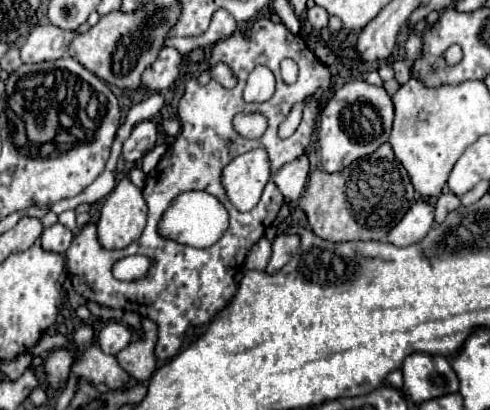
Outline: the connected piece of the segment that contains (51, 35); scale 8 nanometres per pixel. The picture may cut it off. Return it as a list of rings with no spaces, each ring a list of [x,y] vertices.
[[[39,25],[29,33],[25,45],[21,47],[21,61],[41,63],[41,61],[59,59],[67,51],[67,45],[73,37],[75,33],[57,29],[55,25]]]

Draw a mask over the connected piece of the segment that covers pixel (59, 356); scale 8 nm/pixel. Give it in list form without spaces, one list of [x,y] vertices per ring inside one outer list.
[[[53,351],[51,355],[47,355],[45,359],[45,373],[47,373],[47,379],[51,381],[51,387],[53,389],[61,389],[69,377],[69,369],[71,369],[71,363],[73,363],[73,353],[71,351]]]

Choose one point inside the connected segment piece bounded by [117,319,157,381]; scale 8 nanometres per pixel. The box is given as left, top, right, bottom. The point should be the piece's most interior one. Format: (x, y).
(137, 358)

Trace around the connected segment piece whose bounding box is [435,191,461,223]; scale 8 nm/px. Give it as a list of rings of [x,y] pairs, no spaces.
[[[445,191],[445,193],[439,197],[437,205],[435,205],[435,223],[443,223],[443,219],[447,217],[447,213],[455,211],[459,205],[461,205],[461,199],[459,199],[459,197],[453,197],[453,193]]]

